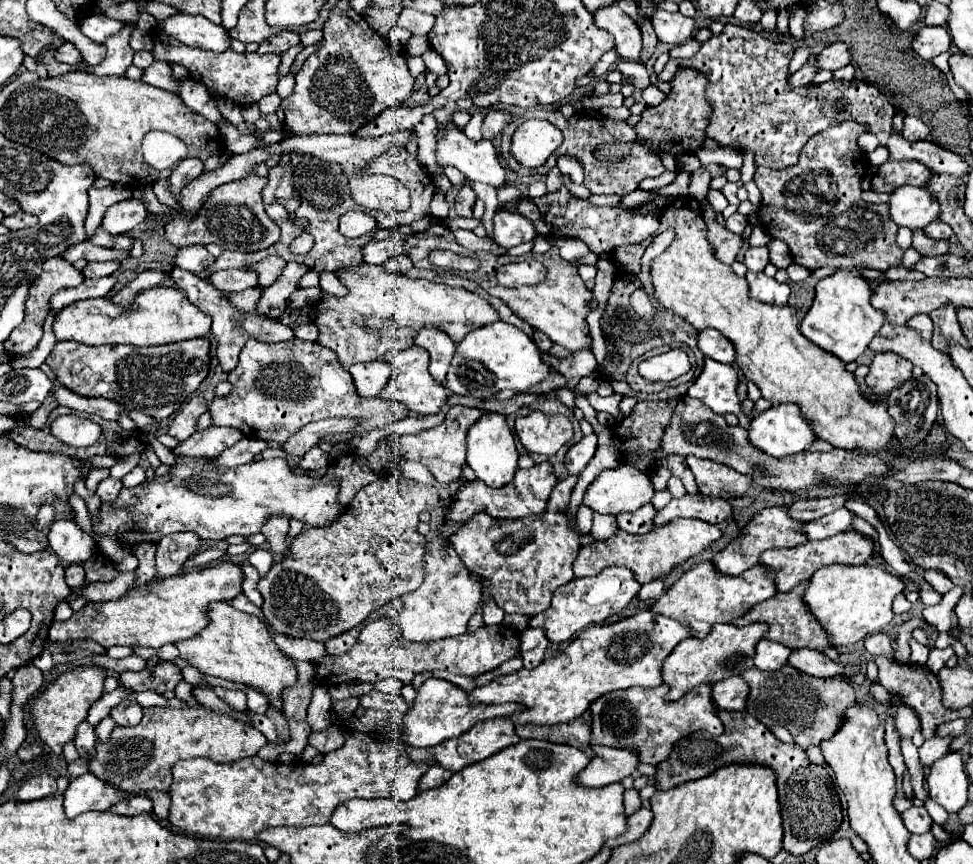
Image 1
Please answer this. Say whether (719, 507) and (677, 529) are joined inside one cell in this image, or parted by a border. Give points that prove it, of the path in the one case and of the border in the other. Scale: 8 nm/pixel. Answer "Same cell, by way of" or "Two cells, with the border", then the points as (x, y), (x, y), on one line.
Two cells, with the border (655, 527), (665, 526), (666, 524), (669, 524), (672, 520), (677, 519), (698, 519), (706, 521), (710, 524), (719, 525)

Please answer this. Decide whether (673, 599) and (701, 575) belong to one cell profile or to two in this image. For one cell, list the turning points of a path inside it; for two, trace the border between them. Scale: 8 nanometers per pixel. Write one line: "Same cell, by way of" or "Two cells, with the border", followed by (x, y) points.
Same cell, by way of (690, 591)

